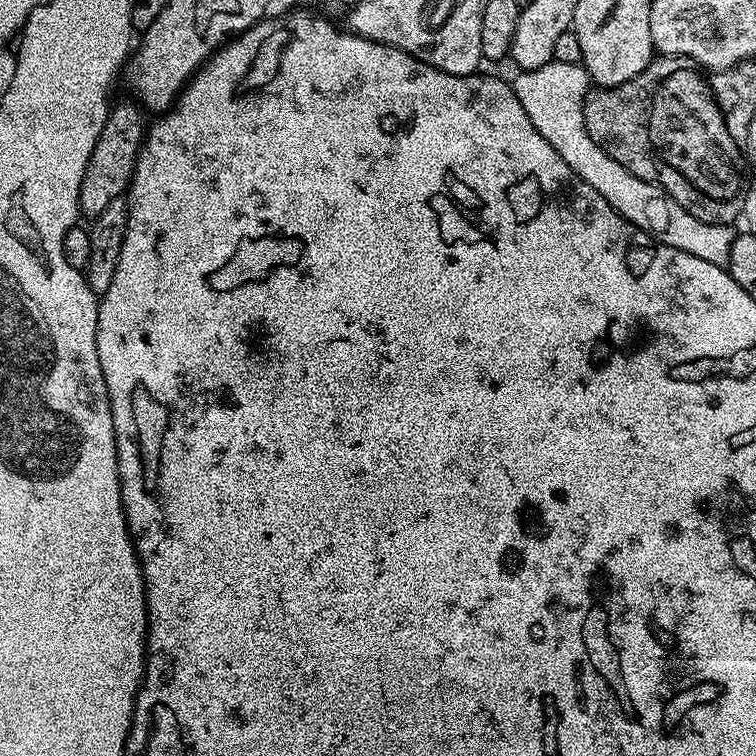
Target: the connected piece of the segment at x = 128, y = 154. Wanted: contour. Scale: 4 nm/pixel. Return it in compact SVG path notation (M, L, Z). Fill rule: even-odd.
M136 104L111 105L106 122L102 126L102 134L98 134L94 154L90 154L90 162L82 174L80 210L85 217L95 218L102 214L110 202L127 193L128 186L132 183L132 172L136 168L136 160L140 157L140 148L146 135L145 113L141 105Z

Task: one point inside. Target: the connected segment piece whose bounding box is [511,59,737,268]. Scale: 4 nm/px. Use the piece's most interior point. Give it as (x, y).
(553, 96)

